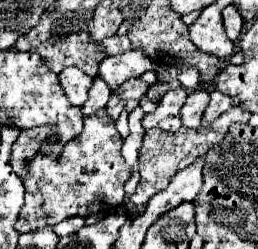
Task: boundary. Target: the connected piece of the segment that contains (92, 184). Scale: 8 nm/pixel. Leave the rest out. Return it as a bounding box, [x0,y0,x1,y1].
[16,110,130,232]

